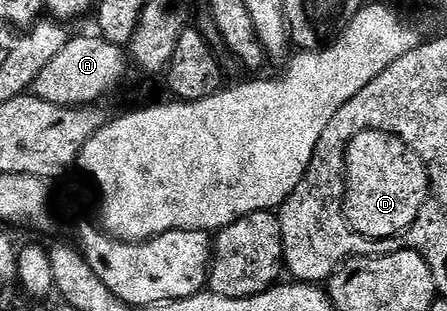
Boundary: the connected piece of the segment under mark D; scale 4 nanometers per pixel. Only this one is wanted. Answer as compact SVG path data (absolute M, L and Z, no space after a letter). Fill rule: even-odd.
M363 131L344 153L342 210L348 227L362 237L395 239L403 236L428 199L428 166L396 135Z

